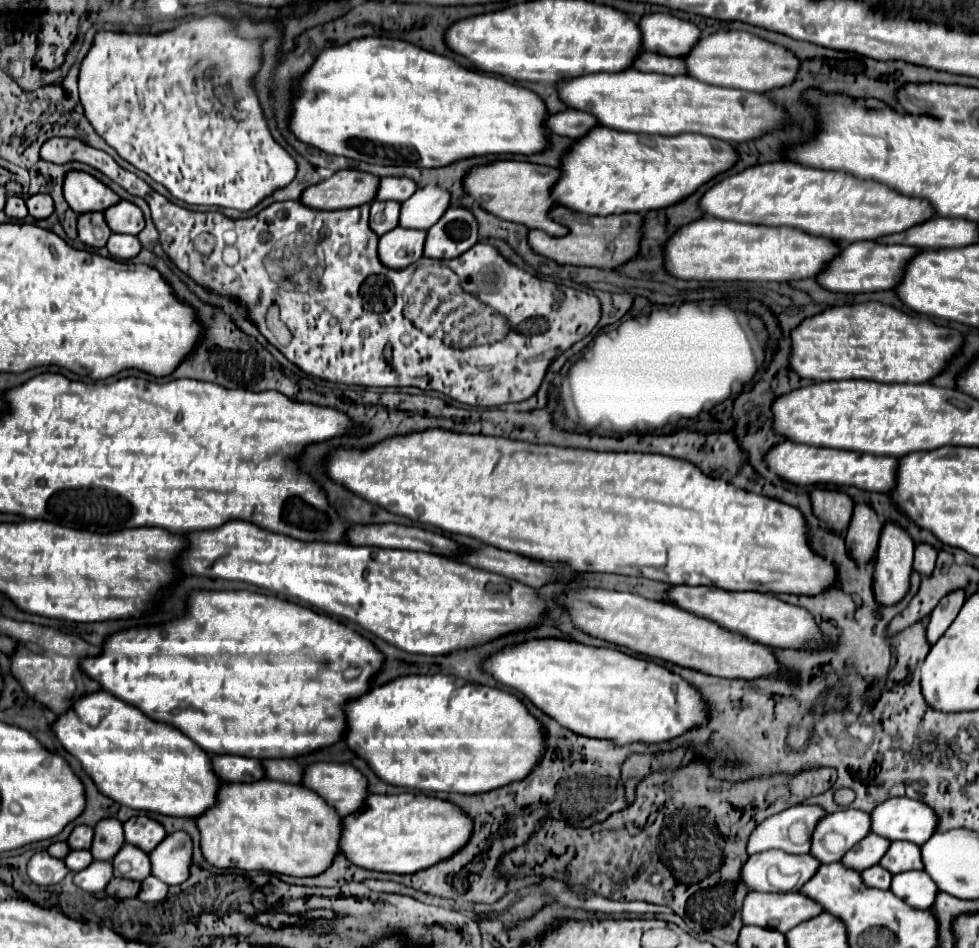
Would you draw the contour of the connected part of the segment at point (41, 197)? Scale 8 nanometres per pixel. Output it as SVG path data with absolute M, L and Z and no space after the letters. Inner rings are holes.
M34 194L26 200L28 212L30 216L34 216L36 220L40 218L48 218L54 212L54 200L48 194Z

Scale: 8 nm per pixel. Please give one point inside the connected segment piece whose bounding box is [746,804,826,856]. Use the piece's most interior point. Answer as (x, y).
(774, 833)

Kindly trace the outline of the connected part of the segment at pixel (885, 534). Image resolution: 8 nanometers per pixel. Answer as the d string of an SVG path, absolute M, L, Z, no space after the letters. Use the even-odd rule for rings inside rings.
M886 524L880 538L872 592L878 604L888 606L898 604L910 590L914 542L896 524Z

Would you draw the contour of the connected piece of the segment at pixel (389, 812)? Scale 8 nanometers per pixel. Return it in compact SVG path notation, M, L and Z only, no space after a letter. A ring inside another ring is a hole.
M370 794L358 810L342 818L340 852L352 864L378 872L412 874L428 868L462 848L472 832L472 824L460 808L424 794Z

